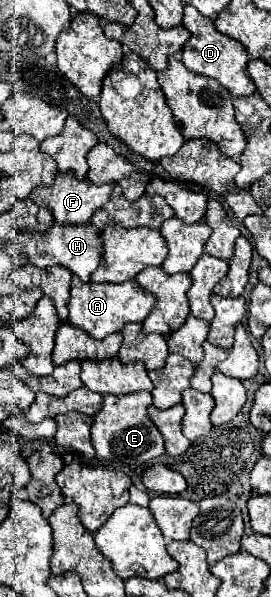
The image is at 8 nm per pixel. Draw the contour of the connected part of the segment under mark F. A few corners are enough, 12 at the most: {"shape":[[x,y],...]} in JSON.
{"shape":[[57,174],[30,193],[58,223],[88,223],[114,189]]}

